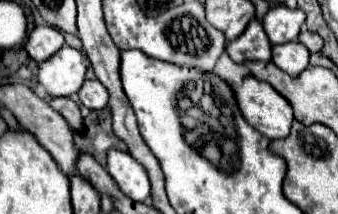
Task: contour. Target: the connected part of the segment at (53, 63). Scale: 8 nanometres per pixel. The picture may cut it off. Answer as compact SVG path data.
M66 44L38 66L38 82L52 98L76 94L84 82L84 74L82 52Z

